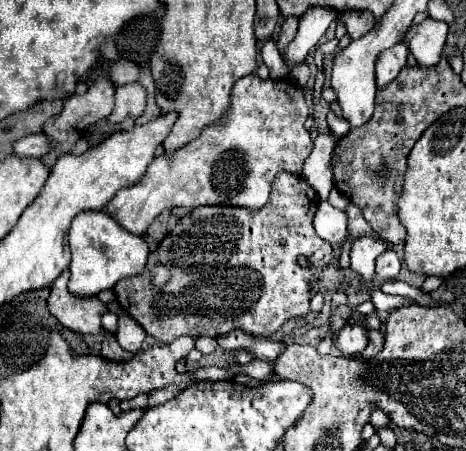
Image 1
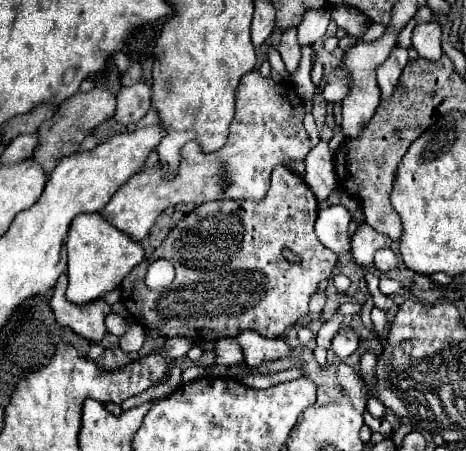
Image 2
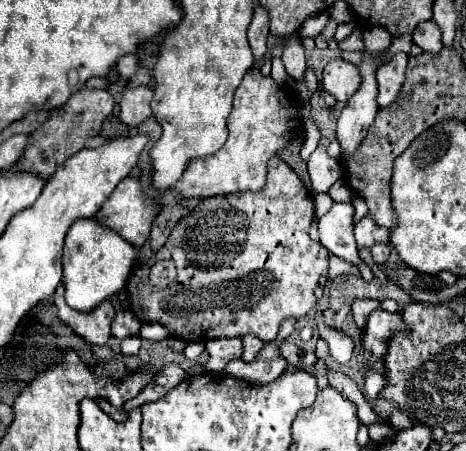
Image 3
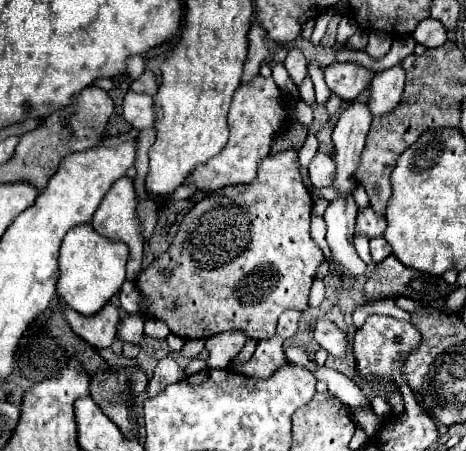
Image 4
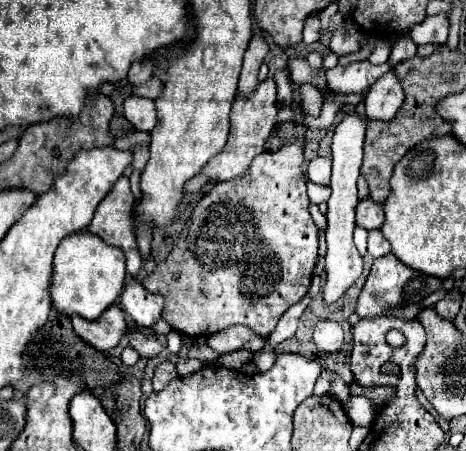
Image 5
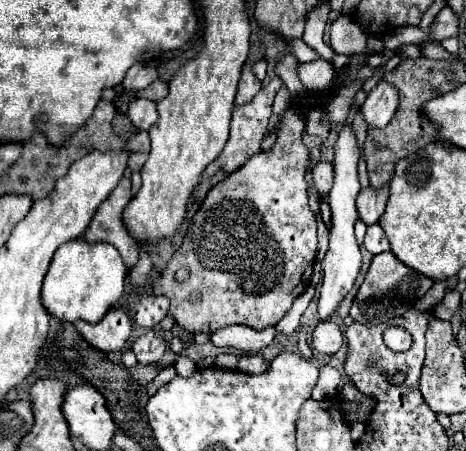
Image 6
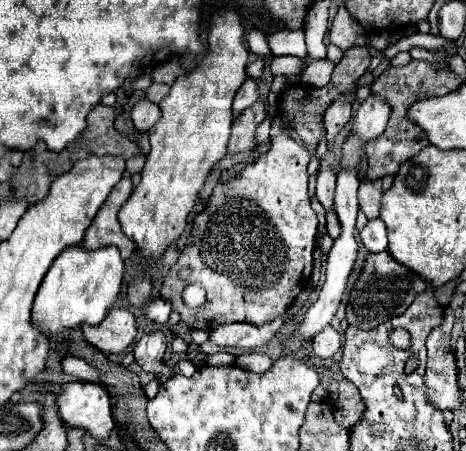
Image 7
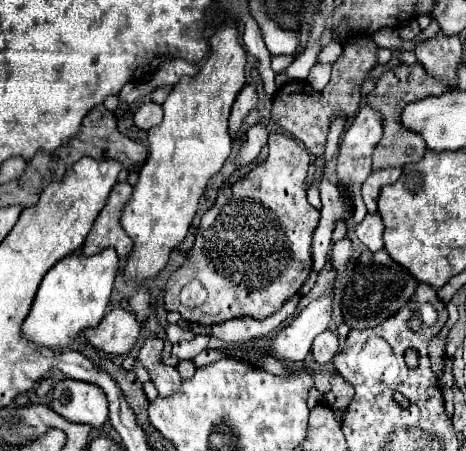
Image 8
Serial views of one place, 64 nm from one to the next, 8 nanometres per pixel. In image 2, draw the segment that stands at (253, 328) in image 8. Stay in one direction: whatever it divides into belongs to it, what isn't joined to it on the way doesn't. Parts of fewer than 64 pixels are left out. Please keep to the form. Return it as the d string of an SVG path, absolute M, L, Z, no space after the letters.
M228 338L220 340L218 350L216 350L216 360L218 360L218 366L230 366L230 364L244 362L240 344L234 338L232 340L228 340Z

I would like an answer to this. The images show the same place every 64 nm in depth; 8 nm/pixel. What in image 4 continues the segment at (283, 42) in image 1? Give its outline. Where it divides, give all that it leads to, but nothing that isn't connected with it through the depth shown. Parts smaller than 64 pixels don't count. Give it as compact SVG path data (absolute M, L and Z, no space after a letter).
M298 48L290 50L290 54L288 54L286 60L284 60L284 66L286 66L286 70L290 72L290 78L294 80L294 84L300 84L300 82L308 76L306 58L304 58L304 54L302 54Z

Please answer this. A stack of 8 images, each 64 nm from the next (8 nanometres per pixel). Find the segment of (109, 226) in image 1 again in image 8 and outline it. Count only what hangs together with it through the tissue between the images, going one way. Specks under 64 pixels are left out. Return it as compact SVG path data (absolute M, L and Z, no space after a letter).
M108 248L96 256L84 258L80 252L54 264L44 276L28 318L22 326L22 338L44 348L68 346L86 328L96 328L104 316L118 274L118 254Z

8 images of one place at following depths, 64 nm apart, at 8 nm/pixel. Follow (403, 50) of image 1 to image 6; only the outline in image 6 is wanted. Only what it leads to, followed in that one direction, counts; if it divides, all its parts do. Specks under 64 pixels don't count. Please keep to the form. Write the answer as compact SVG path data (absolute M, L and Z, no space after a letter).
M380 80L374 90L370 90L366 102L360 106L364 122L368 128L384 128L396 112L398 106L398 92L392 84Z

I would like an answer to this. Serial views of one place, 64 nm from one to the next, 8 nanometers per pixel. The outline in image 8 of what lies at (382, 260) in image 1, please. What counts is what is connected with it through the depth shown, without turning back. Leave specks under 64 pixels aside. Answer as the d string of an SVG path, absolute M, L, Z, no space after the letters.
M366 214L366 218L360 224L356 224L356 236L370 252L384 248L382 230L384 230L384 224L378 214Z

